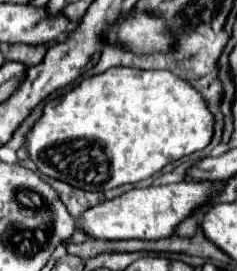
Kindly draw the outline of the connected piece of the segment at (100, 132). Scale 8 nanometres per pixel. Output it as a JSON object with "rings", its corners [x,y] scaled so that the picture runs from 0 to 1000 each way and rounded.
{"rings":[[[473,247],[312,314],[278,351],[203,373],[169,439],[110,491],[110,557],[127,594],[194,653],[295,675],[354,705],[456,705],[523,675],[574,675],[641,653],[717,594],[861,550],[895,513],[903,439],[869,402],[852,351],[802,306],[717,262],[599,262],[557,247]]]}

